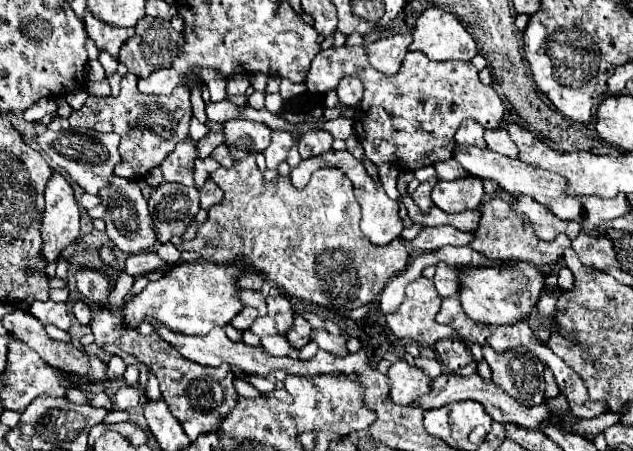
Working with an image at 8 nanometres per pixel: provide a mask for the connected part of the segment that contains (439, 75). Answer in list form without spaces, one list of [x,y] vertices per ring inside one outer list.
[[[342,45],[324,49],[314,57],[306,87],[308,91],[324,91],[324,79],[346,75],[360,77],[364,83],[364,103],[354,113],[354,131],[366,151],[366,159],[370,159],[374,165],[398,163],[402,155],[406,169],[420,169],[438,159],[450,159],[450,143],[462,119],[470,117],[480,121],[484,129],[492,129],[500,127],[504,117],[502,99],[492,87],[480,83],[478,71],[472,67],[472,63],[438,63],[426,59],[426,55],[420,51],[410,51],[406,53],[398,75],[386,77],[366,63],[364,49]]]

